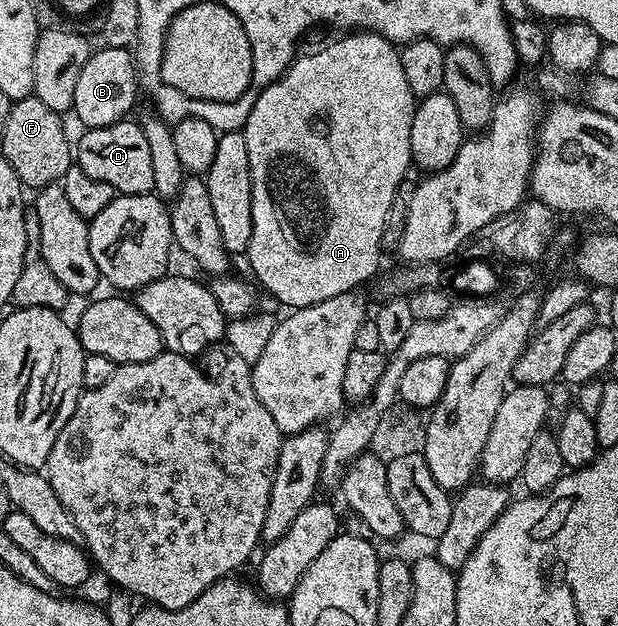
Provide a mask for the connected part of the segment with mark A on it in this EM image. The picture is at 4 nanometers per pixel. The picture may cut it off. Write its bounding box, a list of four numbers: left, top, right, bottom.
[242,30,416,310]

